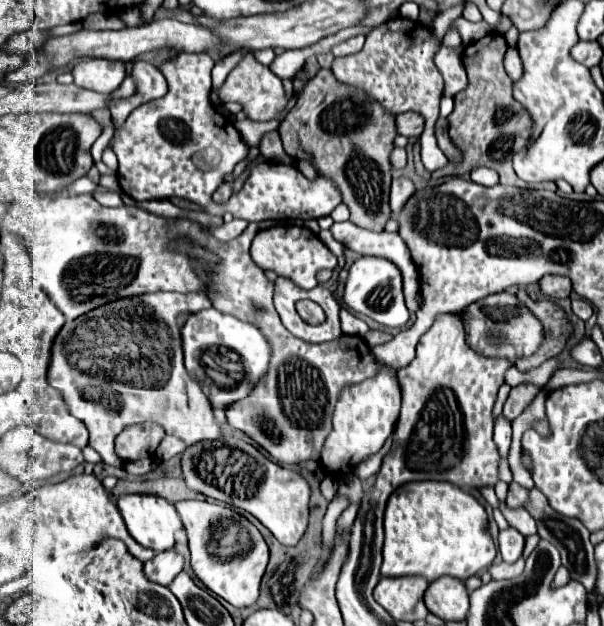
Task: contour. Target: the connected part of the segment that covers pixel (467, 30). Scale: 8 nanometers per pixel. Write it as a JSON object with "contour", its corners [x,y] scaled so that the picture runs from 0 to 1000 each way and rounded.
{"contour":[[[767,26],[757,29],[747,42],[753,42],[753,45],[760,48],[768,72],[788,67],[793,61],[800,61],[800,58],[810,51],[810,38],[806,38],[803,32],[783,38],[783,35],[773,35]]]}

